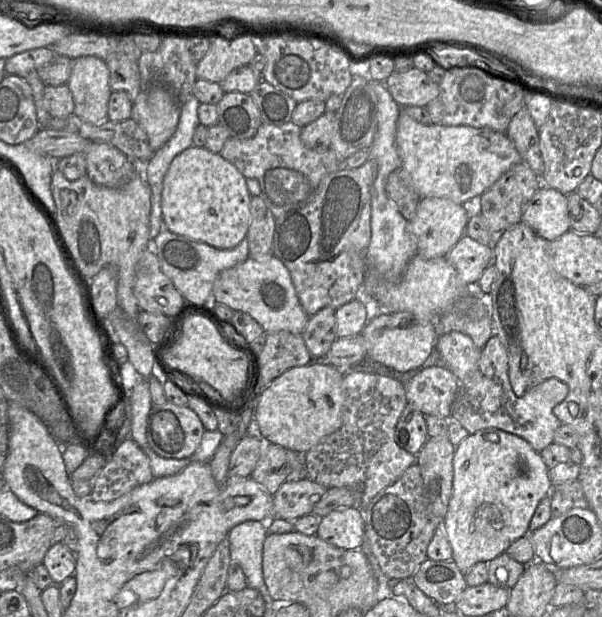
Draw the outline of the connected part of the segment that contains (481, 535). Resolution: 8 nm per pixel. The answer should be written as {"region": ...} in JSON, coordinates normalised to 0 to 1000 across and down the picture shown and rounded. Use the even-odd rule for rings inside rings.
{"region":[[[812,692],[772,708],[757,724],[752,737],[752,794],[743,831],[734,846],[751,887],[751,908],[772,929],[792,911],[814,911],[859,874],[879,867],[884,836],[905,804],[915,804],[917,783],[910,757],[899,737],[869,710]],[[807,703],[827,705],[826,716],[807,712]]]}

